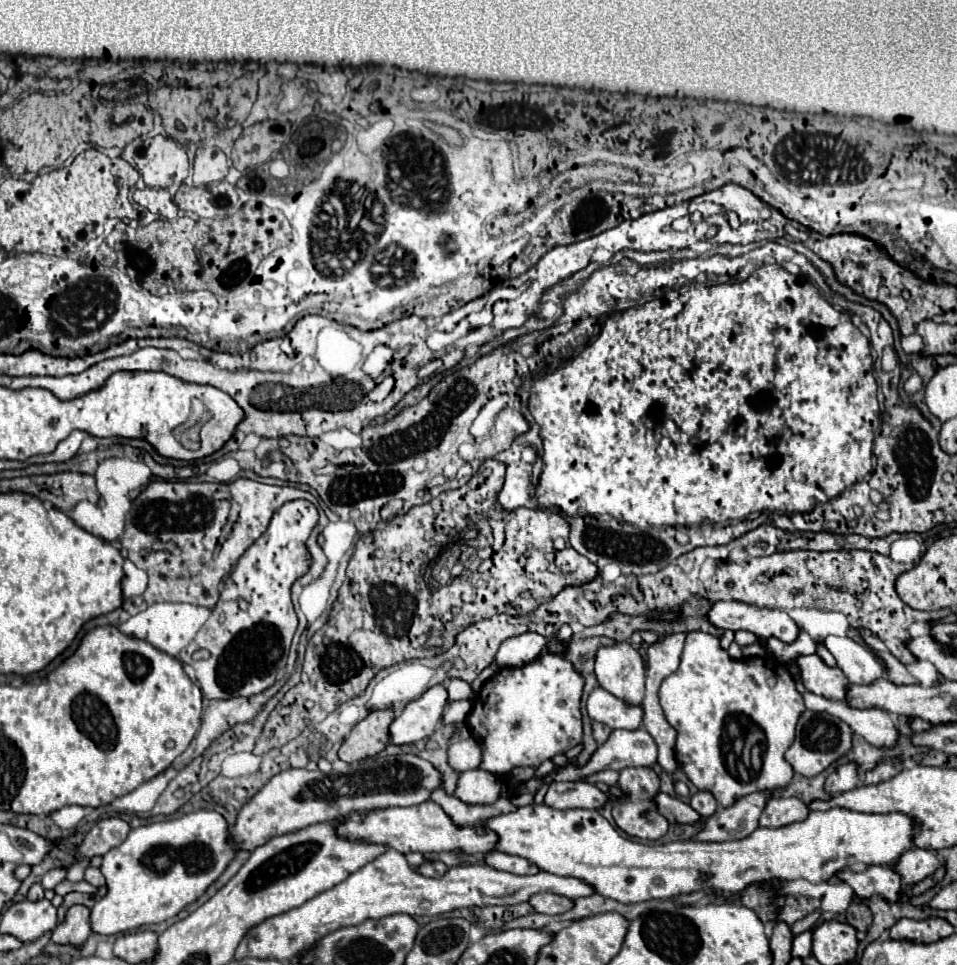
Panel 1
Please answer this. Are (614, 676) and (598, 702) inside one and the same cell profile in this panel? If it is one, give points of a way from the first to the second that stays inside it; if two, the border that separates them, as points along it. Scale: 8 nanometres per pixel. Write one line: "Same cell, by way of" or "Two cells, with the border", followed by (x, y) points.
Two cells, with the border (599, 685), (604, 690), (610, 692), (610, 694), (616, 696), (616, 698), (625, 700), (628, 704), (641, 705)

